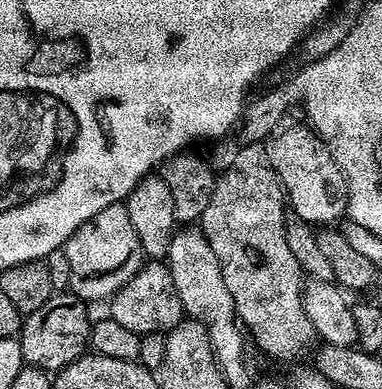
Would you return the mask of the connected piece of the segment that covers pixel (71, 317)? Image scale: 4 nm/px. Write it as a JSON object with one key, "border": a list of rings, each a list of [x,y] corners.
{"border":[[[55,293],[39,309],[24,316],[19,332],[25,363],[46,373],[56,373],[86,354],[89,347],[90,308],[72,293]]]}

